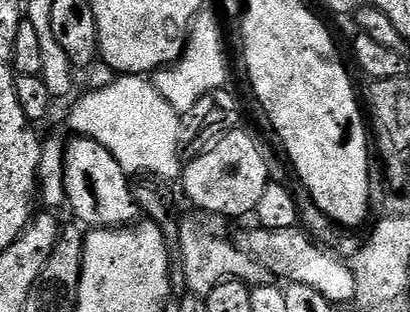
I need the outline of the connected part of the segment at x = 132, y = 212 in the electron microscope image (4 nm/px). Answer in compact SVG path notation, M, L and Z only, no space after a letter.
M74 136L72 140L68 142L65 155L65 200L78 217L76 220L89 229L120 229L134 224L139 210L132 198L130 174L125 173L107 147L95 143L90 137Z

